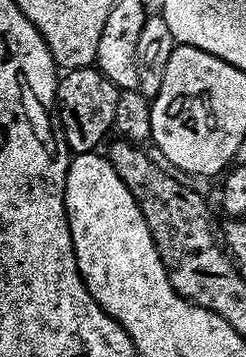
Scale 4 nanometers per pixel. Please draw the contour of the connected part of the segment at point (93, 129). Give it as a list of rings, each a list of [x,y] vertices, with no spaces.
[[[72,70],[59,77],[56,85],[55,111],[60,111],[58,128],[68,144],[69,153],[95,152],[105,143],[104,135],[114,128],[114,109],[118,107],[121,89],[113,84],[85,74],[80,70]]]

